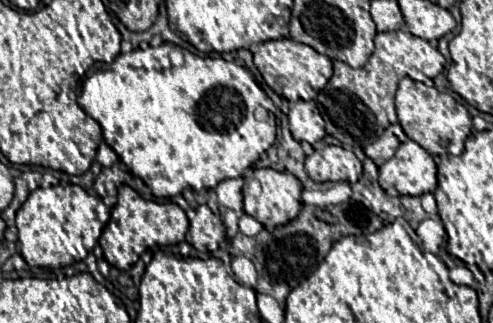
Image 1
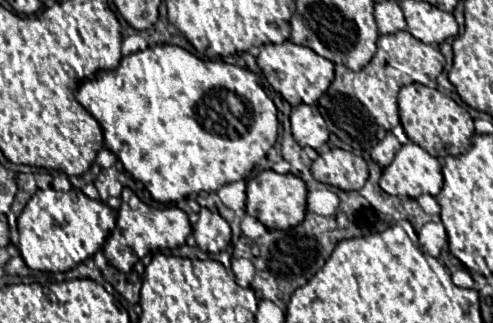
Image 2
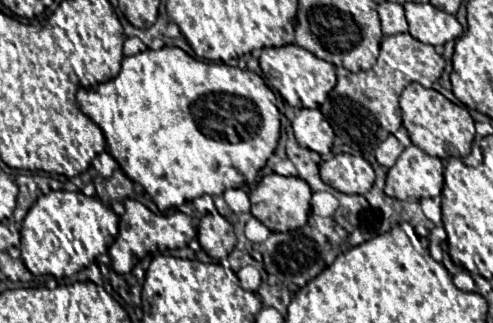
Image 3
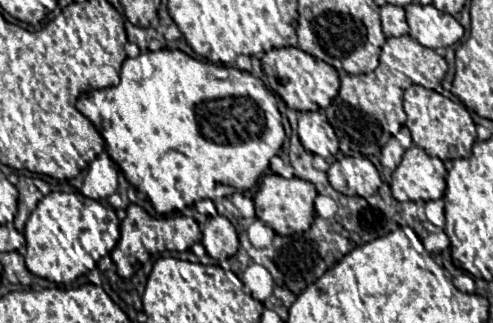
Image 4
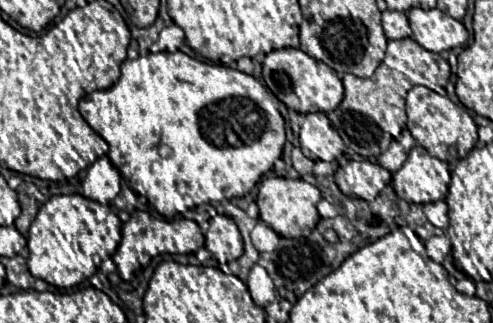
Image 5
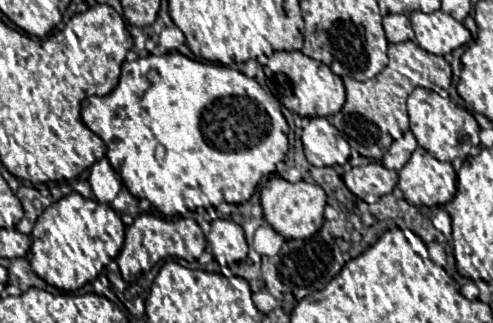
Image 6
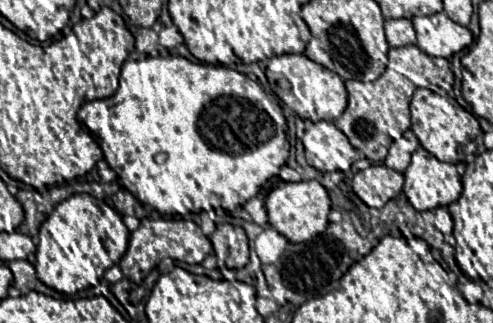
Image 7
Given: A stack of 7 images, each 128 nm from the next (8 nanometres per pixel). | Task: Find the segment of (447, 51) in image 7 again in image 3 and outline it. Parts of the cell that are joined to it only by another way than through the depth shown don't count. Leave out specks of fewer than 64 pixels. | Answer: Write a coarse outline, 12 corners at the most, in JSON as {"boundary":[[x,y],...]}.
{"boundary":[[406,2],[410,34],[444,46],[462,36],[458,20],[432,4]]}

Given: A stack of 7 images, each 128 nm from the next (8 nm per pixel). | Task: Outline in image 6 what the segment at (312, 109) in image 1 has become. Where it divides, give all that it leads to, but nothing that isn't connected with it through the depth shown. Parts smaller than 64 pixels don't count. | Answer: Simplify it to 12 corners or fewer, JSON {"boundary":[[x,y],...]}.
{"boundary":[[312,118],[301,140],[312,166],[344,166],[348,142],[326,118]]}

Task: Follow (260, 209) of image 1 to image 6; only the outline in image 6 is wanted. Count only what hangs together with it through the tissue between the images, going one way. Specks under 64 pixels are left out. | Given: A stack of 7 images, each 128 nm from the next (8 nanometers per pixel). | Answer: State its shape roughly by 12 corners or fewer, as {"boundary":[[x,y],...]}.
{"boundary":[[272,176],[262,188],[264,220],[286,240],[324,224],[326,192]]}

